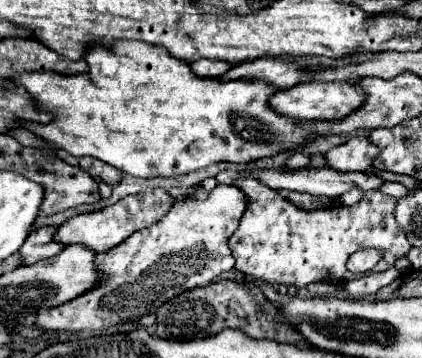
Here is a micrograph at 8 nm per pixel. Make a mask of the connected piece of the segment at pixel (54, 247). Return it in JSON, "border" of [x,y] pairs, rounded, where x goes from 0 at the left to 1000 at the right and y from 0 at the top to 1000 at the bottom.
{"border":[[[100,634],[66,656],[57,684],[47,690],[47,712],[62,740],[76,740],[95,723],[118,723],[152,696],[152,684],[128,673],[133,645],[137,645],[133,634]]]}

